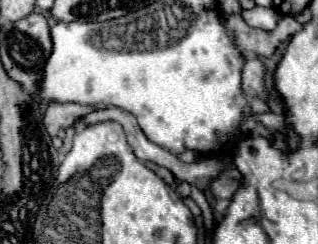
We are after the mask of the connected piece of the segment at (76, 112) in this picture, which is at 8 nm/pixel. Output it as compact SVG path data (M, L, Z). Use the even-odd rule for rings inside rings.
M49 103L45 111L45 127L49 135L65 137L65 129L73 125L79 117L85 117L85 113L91 113L95 107L91 105L79 105L79 103Z

